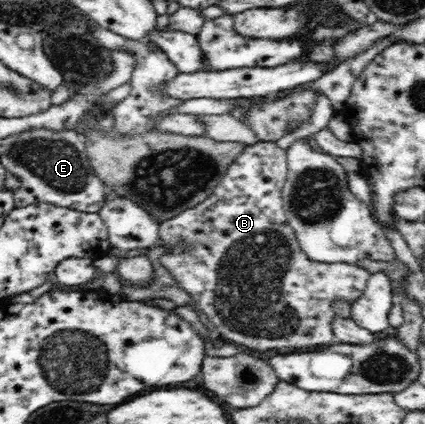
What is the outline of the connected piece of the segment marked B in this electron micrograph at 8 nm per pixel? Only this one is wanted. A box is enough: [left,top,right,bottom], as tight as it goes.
[159,140,371,350]

